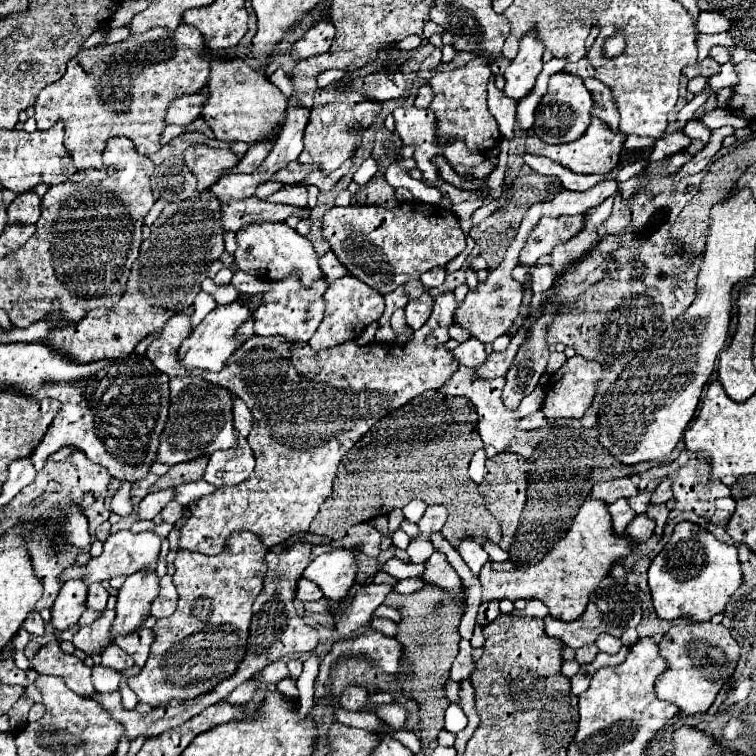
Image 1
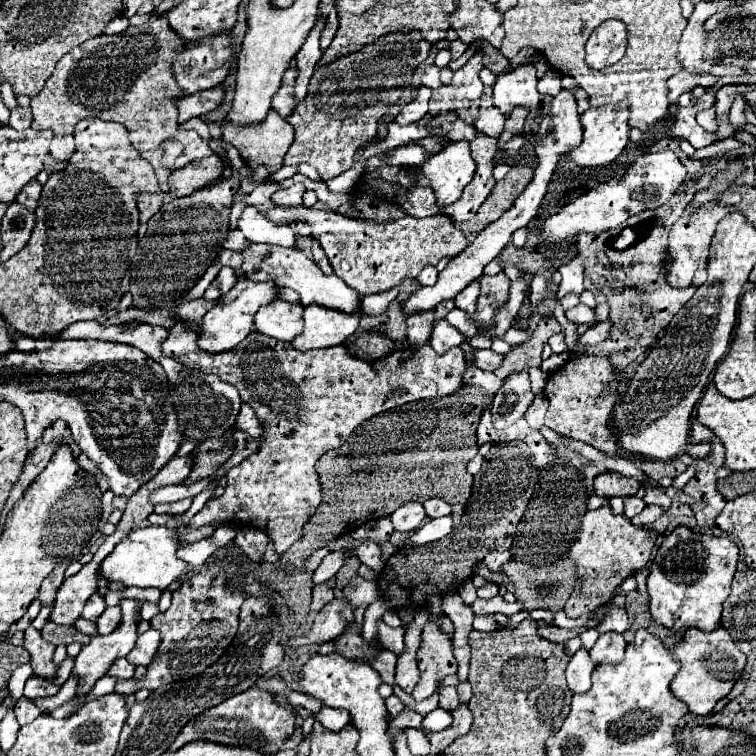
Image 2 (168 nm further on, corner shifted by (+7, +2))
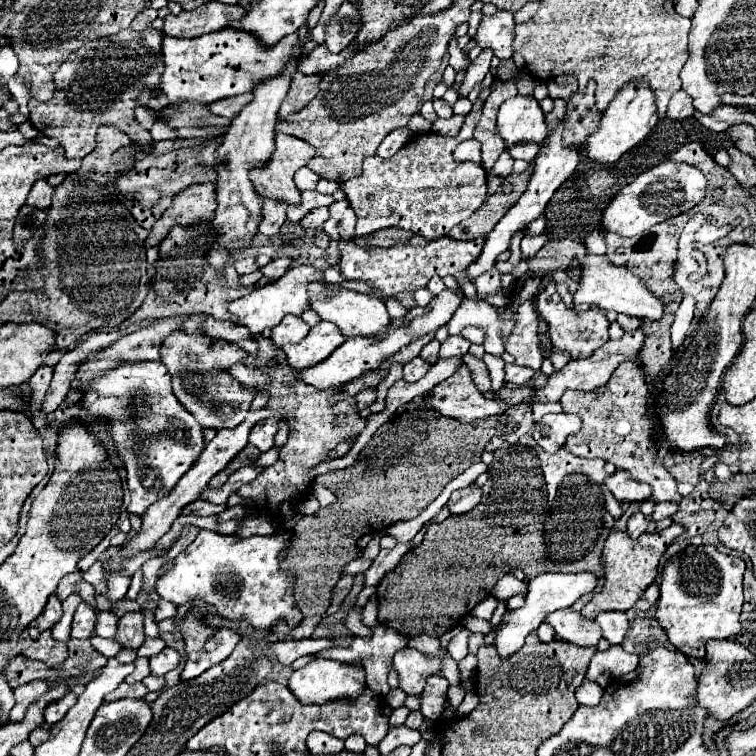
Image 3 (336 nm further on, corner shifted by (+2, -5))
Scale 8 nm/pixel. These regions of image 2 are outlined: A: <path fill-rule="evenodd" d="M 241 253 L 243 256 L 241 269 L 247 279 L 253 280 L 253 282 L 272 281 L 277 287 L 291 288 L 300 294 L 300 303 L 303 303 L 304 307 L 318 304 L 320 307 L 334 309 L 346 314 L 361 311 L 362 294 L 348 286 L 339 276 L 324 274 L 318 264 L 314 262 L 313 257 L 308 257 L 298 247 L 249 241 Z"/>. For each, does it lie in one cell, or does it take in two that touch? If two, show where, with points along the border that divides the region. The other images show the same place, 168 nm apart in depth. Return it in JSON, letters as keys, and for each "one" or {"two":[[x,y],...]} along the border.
{"A":"one"}

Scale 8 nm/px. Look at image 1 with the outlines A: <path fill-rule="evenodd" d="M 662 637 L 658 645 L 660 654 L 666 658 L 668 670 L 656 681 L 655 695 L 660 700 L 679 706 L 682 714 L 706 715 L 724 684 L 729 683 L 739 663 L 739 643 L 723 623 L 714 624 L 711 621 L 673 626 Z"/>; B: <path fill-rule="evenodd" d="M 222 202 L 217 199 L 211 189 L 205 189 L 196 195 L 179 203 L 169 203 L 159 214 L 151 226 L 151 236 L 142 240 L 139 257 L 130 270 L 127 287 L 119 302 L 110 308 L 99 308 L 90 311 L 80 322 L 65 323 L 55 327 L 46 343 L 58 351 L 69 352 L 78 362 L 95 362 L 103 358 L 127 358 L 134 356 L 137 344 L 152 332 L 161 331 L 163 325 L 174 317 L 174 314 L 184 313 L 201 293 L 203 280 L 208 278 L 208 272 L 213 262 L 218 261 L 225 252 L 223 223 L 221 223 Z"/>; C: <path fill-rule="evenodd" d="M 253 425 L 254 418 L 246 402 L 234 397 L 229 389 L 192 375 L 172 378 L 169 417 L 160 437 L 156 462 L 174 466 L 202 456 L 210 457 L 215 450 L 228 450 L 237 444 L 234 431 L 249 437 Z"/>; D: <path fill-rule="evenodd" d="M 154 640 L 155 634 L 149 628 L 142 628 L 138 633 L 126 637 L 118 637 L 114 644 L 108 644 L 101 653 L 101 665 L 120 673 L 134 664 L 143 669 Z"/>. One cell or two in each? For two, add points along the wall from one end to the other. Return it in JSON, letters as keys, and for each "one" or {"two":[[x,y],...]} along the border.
{"A":"one","B":"one","C":{"two":[[234,397],[232,406],[234,430]]},"D":{"two":[[114,644],[116,643],[124,650],[135,663]]}}

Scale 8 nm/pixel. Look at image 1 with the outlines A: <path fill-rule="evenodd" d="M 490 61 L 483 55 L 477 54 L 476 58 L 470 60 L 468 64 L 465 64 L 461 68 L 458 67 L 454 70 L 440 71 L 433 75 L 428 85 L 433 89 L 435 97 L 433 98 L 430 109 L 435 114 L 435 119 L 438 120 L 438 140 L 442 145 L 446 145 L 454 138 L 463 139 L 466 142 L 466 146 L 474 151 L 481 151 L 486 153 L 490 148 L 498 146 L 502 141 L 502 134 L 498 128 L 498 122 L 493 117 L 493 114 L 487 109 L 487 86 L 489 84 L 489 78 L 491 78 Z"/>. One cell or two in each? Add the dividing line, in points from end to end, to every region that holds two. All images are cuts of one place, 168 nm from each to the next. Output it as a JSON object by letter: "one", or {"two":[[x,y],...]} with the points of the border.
{"A":"one"}

